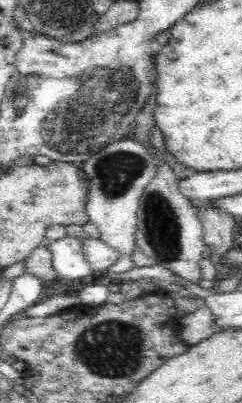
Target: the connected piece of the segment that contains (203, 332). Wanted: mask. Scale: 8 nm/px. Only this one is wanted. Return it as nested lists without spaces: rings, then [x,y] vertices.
[[[199,306],[191,318],[178,319],[178,323],[179,337],[190,347],[218,332],[218,326],[212,321],[212,313],[203,306]]]

